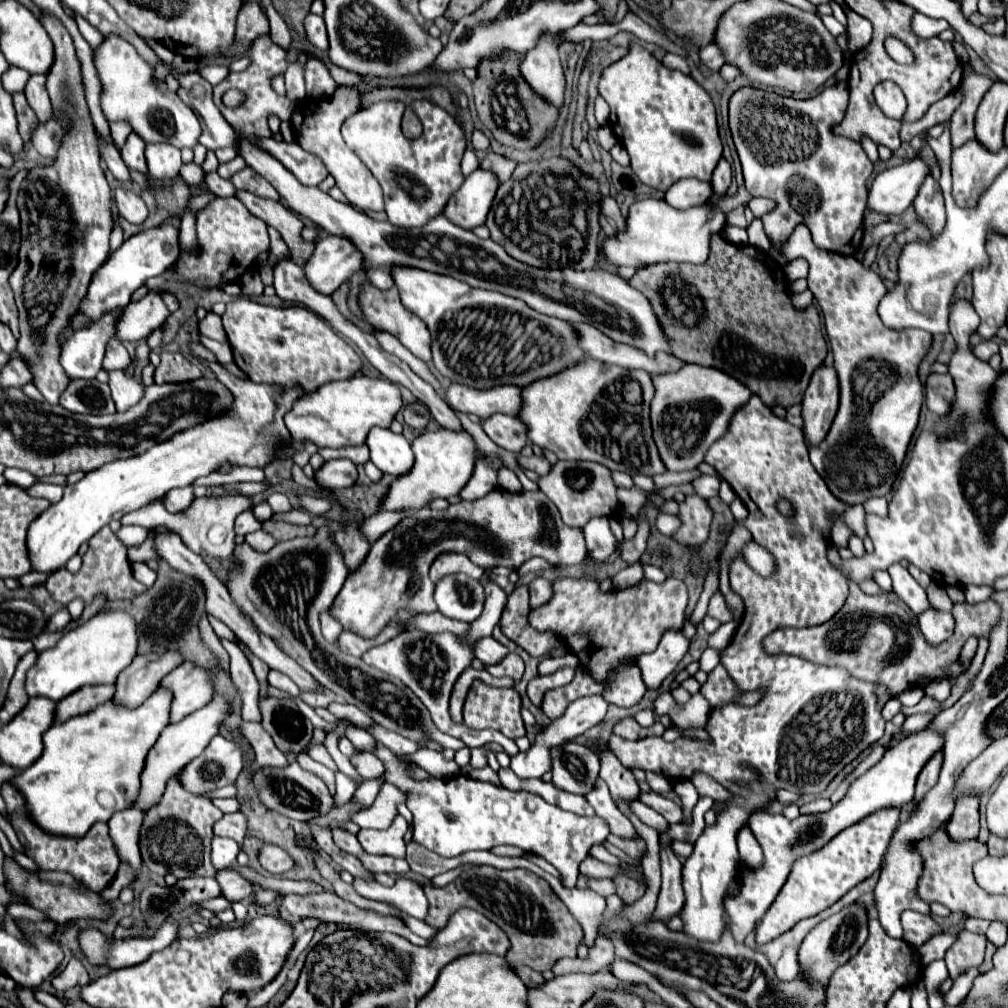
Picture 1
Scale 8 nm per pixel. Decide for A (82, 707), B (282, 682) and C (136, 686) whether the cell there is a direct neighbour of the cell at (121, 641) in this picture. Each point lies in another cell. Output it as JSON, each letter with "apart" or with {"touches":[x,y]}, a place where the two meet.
{"A":{"touches":[82,688]},"B":"apart","C":{"touches":[124,668]}}

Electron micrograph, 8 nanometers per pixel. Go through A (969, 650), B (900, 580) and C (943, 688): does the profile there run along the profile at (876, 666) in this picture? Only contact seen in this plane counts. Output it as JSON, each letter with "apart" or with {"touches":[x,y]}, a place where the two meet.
{"A":{"touches":[964,644]},"B":{"touches":[904,602]},"C":{"touches":[935,681]}}

